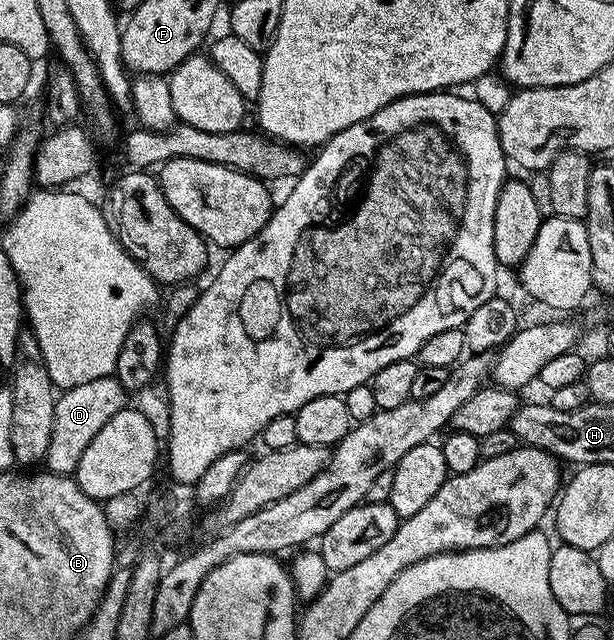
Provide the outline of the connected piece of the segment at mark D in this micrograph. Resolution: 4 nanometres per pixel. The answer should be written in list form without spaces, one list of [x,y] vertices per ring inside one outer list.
[[[114,375],[92,379],[91,382],[78,381],[62,391],[56,402],[51,441],[43,461],[46,469],[61,476],[74,475],[79,459],[83,458],[83,453],[91,444],[91,439],[95,438],[99,430],[119,410],[128,405],[127,399],[129,393]]]

